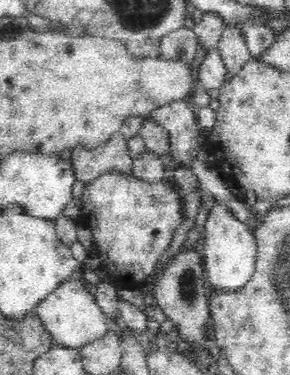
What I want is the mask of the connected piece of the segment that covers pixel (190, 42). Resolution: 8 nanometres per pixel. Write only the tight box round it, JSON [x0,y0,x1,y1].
[159,26,198,63]

